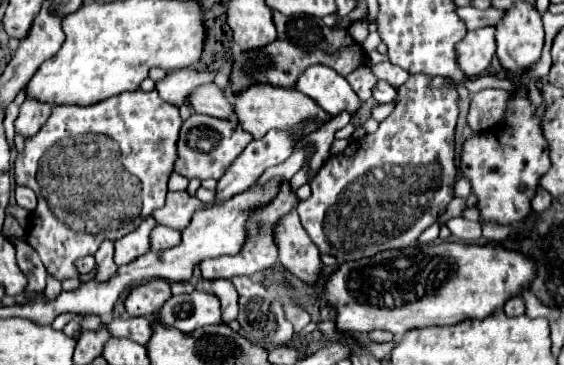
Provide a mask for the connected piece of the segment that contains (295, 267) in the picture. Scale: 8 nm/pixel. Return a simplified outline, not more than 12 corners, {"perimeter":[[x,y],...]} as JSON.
{"perimeter":[[290,212],[276,226],[282,266],[304,284],[316,284],[322,258]]}

